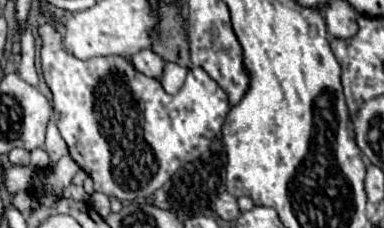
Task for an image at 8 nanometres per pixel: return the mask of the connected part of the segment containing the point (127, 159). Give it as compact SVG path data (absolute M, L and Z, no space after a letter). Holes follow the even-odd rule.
M44 23L40 27L40 35L42 35L42 75L44 75L44 81L48 83L50 91L52 91L52 103L54 103L54 121L60 129L60 135L64 137L64 141L68 143L68 149L70 149L70 155L72 159L92 177L94 181L94 189L108 195L108 197L116 197L120 201L134 201L138 197L150 197L156 189L160 189L184 163L188 161L194 161L198 159L204 151L209 150L210 141L220 133L222 129L222 121L226 119L226 113L230 111L230 103L228 103L228 97L226 93L216 85L214 79L210 79L210 75L200 69L200 67L194 67L188 71L188 77L186 77L186 83L182 85L182 89L176 93L176 95L168 95L162 85L156 81L156 79L150 79L142 73L138 73L132 65L130 65L130 59L126 57L92 57L92 59L86 59L86 61L80 61L76 59L74 55L66 53L62 49L62 35L54 29L52 23ZM106 133L114 133L114 167L112 167L112 145L110 145L110 139Z

